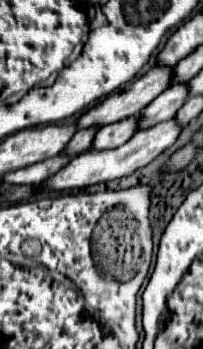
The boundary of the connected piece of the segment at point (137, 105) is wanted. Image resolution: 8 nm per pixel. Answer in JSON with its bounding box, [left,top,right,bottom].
[77,64,173,128]

